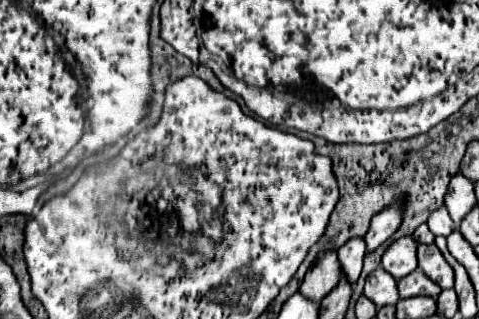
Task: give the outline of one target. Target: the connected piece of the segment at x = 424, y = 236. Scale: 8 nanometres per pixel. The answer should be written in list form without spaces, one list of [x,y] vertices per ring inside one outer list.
[[[423,223],[419,229],[415,229],[415,231],[413,231],[413,239],[415,239],[417,243],[425,243],[425,245],[431,245],[431,243],[433,243],[433,239],[435,239],[435,235],[431,235],[429,227]]]

